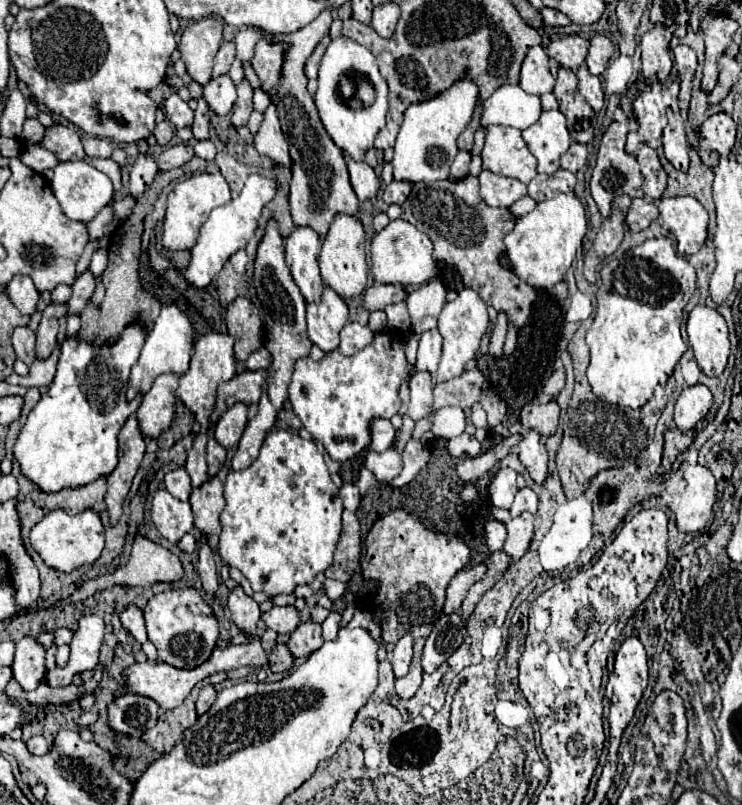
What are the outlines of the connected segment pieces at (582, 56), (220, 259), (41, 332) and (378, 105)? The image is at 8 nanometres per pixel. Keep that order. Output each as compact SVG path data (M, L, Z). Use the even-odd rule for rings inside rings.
M578 34L566 36L566 38L558 38L554 42L550 42L550 46L546 48L548 56L554 58L560 66L576 72L580 68L580 64L586 60L588 54L588 46L590 42L580 38Z
M252 174L246 180L246 186L242 188L240 196L230 200L228 204L214 208L208 216L208 220L202 224L198 240L194 248L190 248L190 264L184 272L186 282L192 288L204 288L212 282L212 278L222 270L222 266L228 262L228 258L246 246L246 242L254 236L258 218L262 212L262 206L268 204L276 194L276 182L272 178L266 178L262 174Z
M50 304L42 312L42 322L36 330L36 358L48 358L54 344L56 344L56 334L58 334L58 318L64 316L66 304Z
M334 38L328 44L328 50L320 62L320 72L318 72L318 92L314 96L316 100L316 108L320 112L322 124L326 128L326 132L330 134L330 138L334 140L334 144L348 152L354 160L364 160L364 154L368 148L372 148L372 142L378 134L378 130L386 124L386 112L388 112L388 86L386 80L380 76L378 72L378 64L376 58L360 44L356 44L350 38ZM346 72L360 72L364 74L372 86L374 86L374 102L370 106L362 106L362 108L352 108L346 102L342 102L342 94L340 94L340 78Z

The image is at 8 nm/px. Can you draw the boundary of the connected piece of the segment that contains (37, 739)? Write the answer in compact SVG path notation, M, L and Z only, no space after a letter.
M32 736L28 742L26 742L28 750L36 756L44 756L48 752L48 742L44 740L44 736Z

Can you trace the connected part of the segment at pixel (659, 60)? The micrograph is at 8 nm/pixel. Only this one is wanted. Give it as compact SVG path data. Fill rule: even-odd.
M656 24L650 32L646 32L640 40L642 75L645 79L656 76L660 82L666 80L670 74L673 59L671 56L670 41L676 25L664 26Z

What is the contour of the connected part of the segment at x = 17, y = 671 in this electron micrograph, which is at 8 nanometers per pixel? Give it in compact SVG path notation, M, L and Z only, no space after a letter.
M22 638L16 642L16 656L12 662L12 676L24 690L34 690L46 674L44 668L44 656L46 650L36 642L36 638Z

